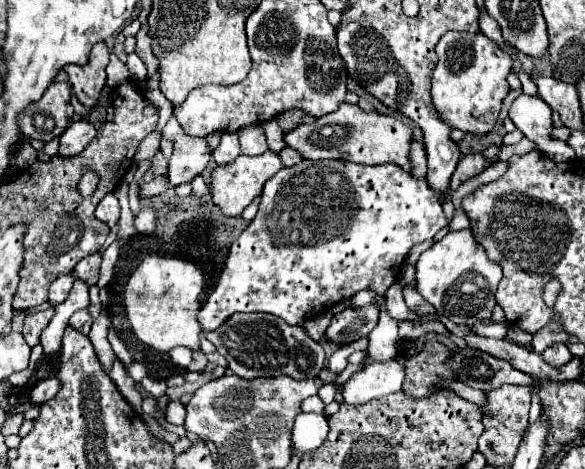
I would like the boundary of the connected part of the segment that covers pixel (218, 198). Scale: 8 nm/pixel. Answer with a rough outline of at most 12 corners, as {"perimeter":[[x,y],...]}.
{"perimeter":[[267,150],[241,154],[211,176],[215,206],[241,216],[265,182],[283,168]]}

